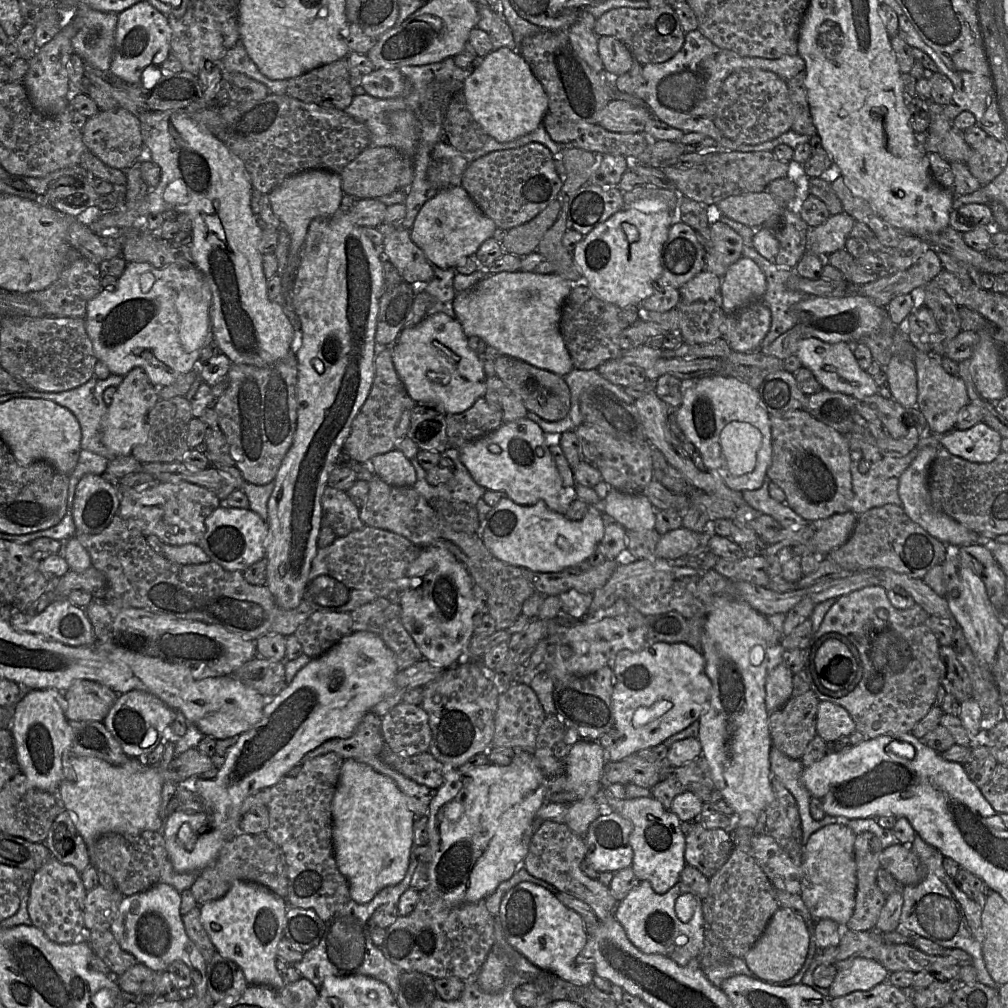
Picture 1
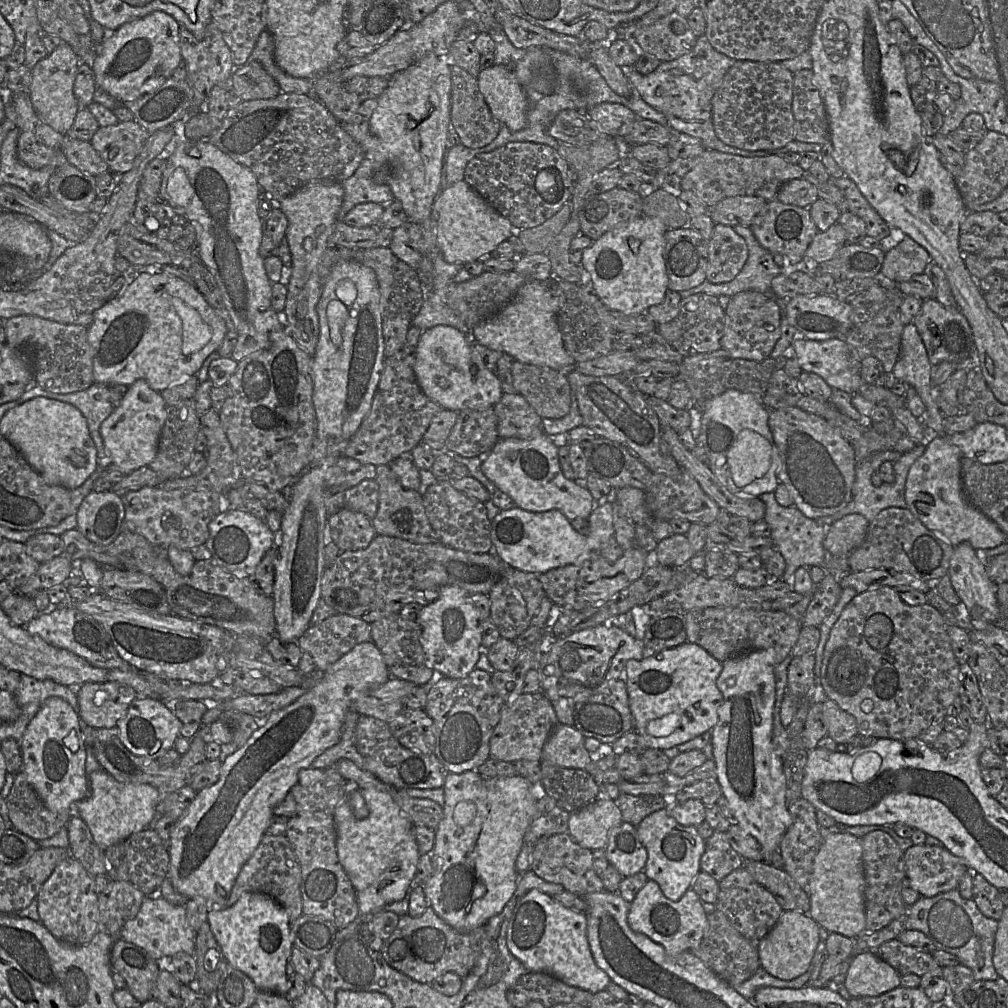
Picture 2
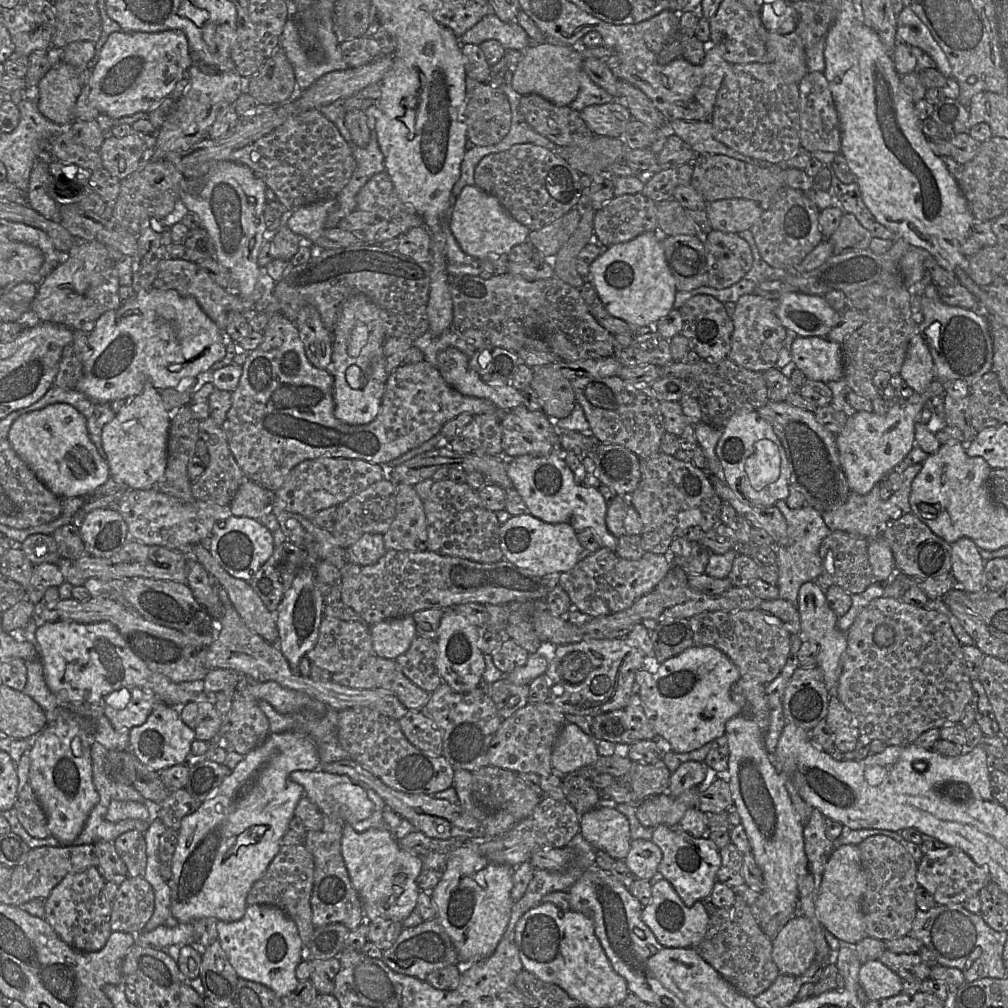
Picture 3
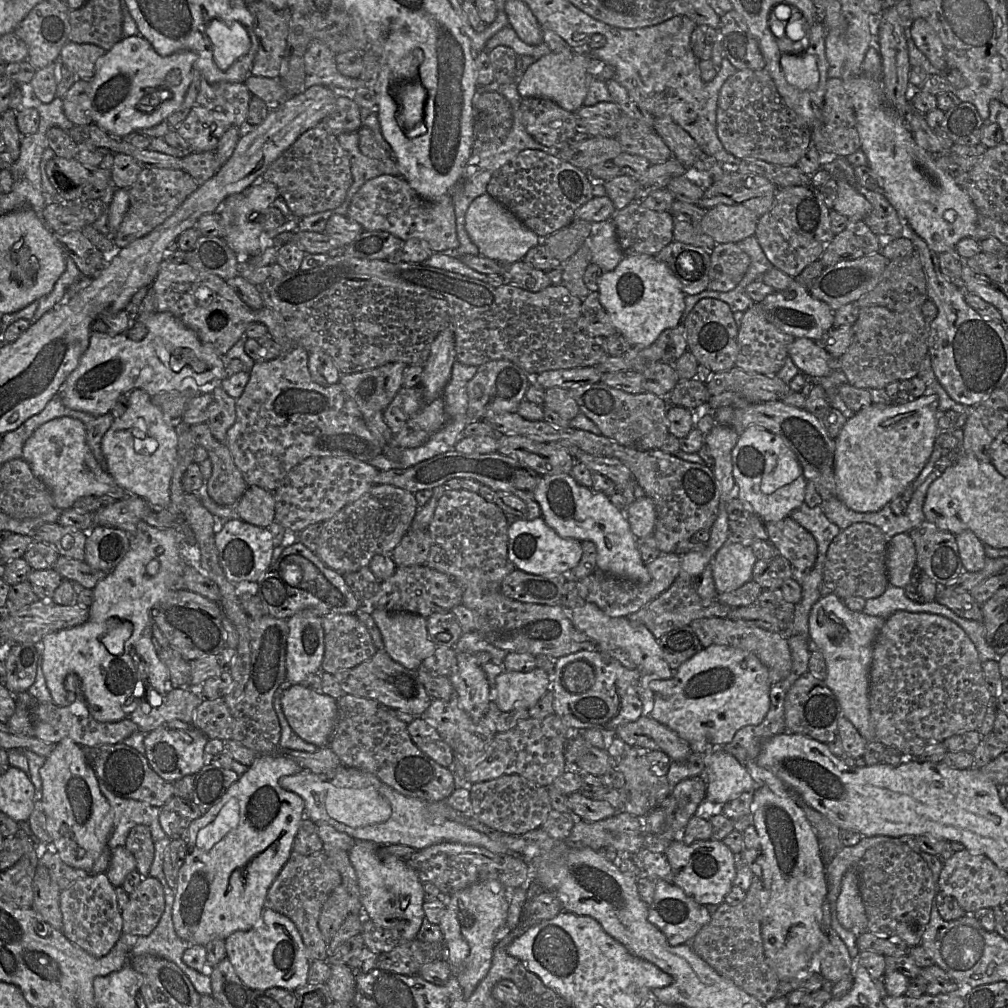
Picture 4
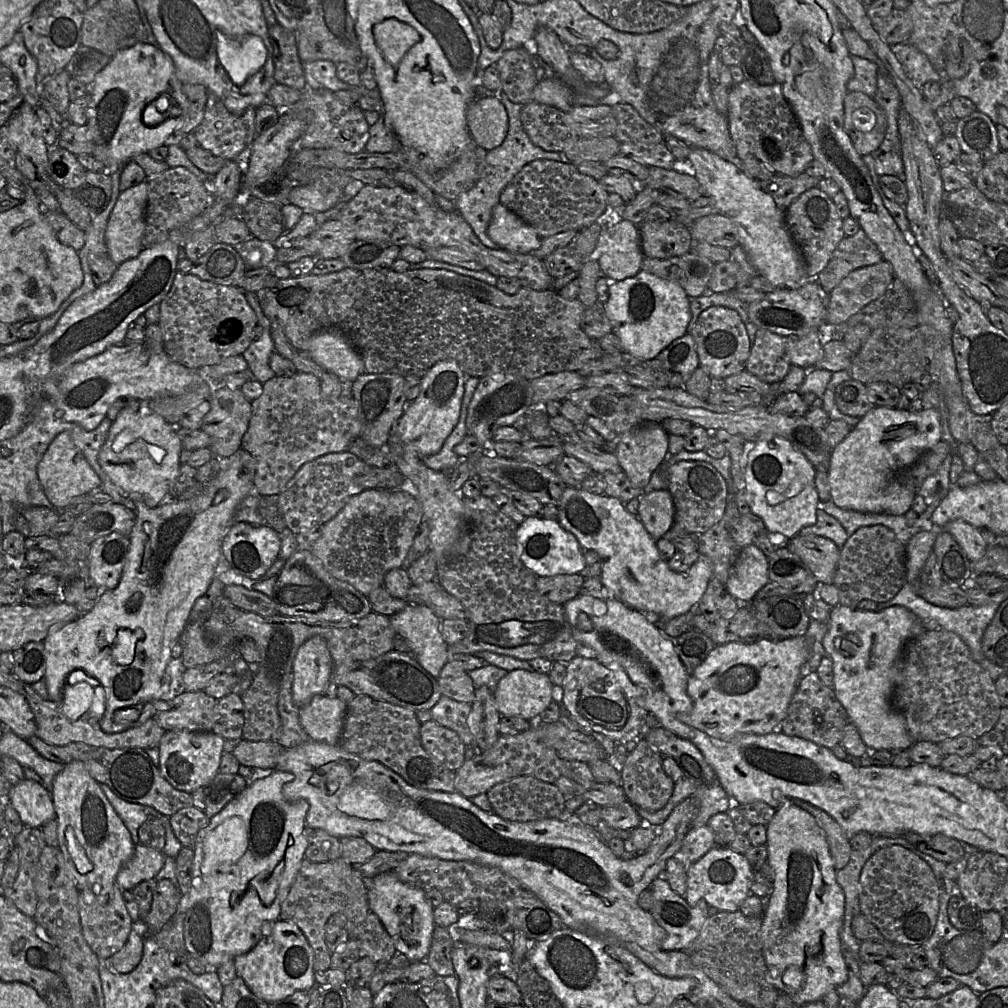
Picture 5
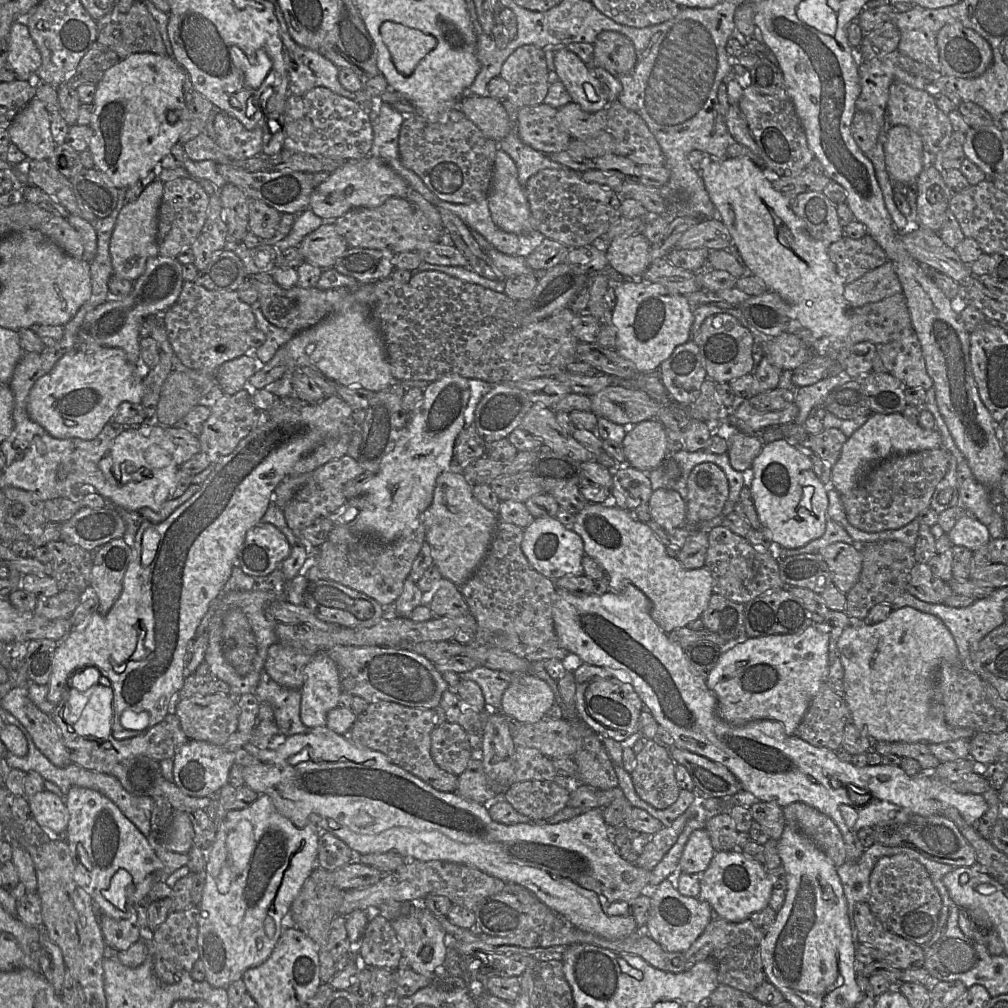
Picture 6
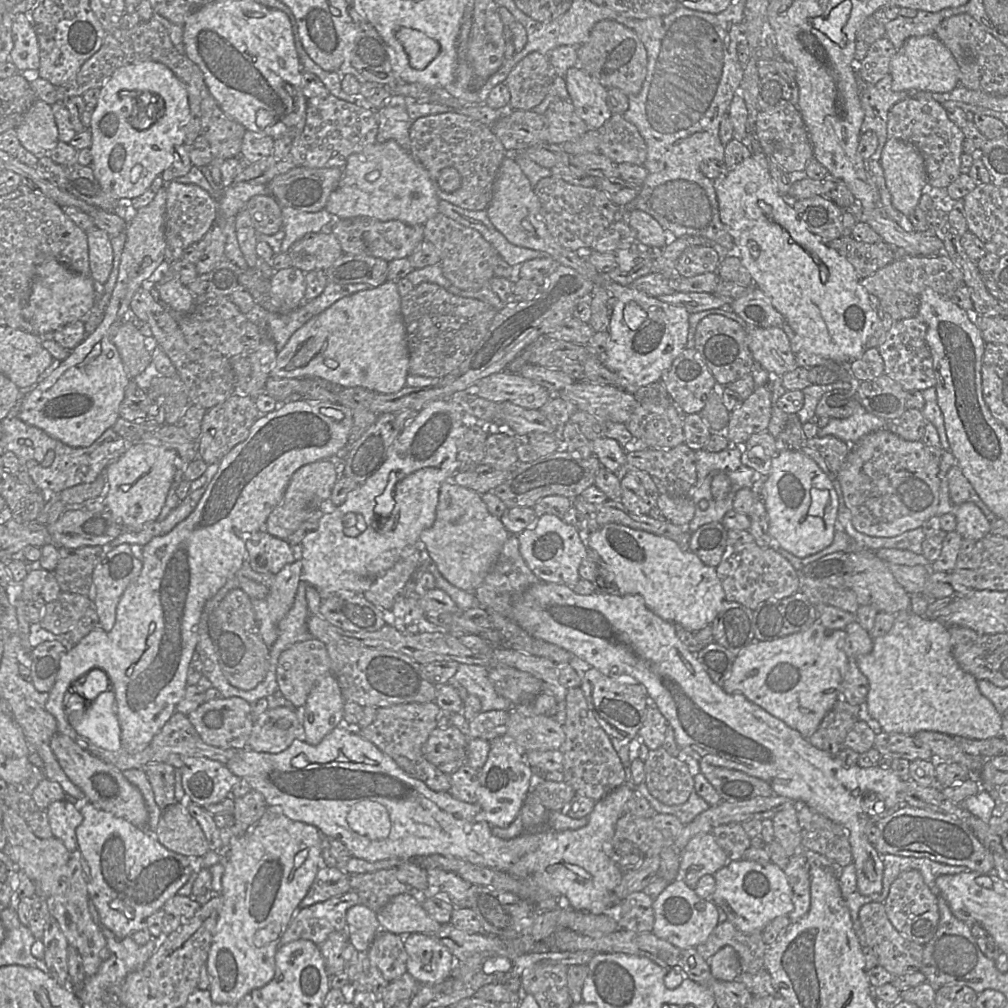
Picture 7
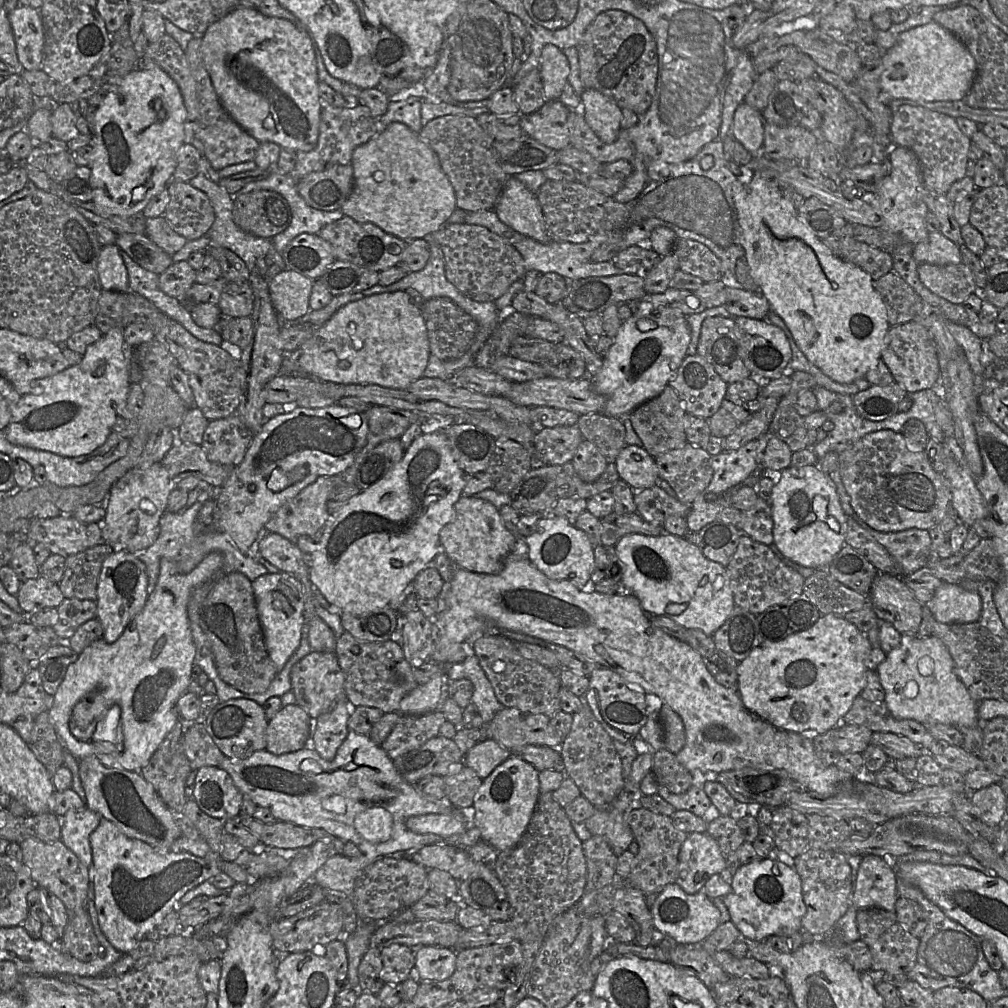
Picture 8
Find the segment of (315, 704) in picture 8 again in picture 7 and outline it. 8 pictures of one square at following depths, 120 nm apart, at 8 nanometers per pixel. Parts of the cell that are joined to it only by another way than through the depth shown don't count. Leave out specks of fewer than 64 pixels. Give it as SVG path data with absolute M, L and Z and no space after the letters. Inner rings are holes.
M312 638L295 643L280 654L276 678L281 693L295 707L303 709L312 688L330 672L327 646Z

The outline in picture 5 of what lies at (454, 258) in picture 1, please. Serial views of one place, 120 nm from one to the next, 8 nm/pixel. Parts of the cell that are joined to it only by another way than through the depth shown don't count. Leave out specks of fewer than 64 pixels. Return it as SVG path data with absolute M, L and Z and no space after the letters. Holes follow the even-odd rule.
M501 203L493 208L487 233L500 248L521 254L529 254L538 249L543 239Z

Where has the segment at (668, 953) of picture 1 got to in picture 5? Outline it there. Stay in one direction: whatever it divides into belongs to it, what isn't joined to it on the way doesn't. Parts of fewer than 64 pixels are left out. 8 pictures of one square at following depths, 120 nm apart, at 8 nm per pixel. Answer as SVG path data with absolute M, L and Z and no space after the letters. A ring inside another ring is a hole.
M665 876L657 877L651 884L653 907L651 915L665 931L661 947L665 951L684 951L698 937L709 918L709 905L699 901L695 907L675 893Z

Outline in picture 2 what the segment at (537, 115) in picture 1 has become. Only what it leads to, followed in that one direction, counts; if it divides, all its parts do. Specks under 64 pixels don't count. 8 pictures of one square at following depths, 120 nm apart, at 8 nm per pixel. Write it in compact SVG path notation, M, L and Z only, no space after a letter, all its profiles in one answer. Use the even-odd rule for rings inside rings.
M492 65L477 76L479 89L492 115L511 131L527 125L527 96L511 66Z

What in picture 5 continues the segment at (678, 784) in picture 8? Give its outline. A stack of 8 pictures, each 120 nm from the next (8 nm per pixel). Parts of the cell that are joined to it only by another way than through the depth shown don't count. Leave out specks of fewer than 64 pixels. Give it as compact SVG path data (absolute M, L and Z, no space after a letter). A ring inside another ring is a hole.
M640 739L621 767L621 786L626 800L632 805L647 811L658 811L669 801L674 788L672 781L664 772L663 756L644 739Z

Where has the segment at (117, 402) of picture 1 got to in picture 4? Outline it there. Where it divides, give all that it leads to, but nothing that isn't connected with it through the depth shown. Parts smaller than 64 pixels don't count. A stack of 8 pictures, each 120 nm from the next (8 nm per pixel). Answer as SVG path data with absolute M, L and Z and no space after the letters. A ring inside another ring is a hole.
M151 400L128 403L119 418L104 434L102 453L108 473L116 484L130 495L140 497L154 508L170 505L170 485L177 457L177 433L175 422L167 419Z

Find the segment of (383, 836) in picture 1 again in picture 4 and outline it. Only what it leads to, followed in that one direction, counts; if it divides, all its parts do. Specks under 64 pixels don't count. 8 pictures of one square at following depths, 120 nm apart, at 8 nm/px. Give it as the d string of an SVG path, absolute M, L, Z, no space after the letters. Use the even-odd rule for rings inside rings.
M356 840L348 852L349 860L356 872L360 902L363 915L383 928L389 929L400 941L416 939L425 918L423 904L425 892L417 873L406 861L394 856L379 858L380 846L366 841Z

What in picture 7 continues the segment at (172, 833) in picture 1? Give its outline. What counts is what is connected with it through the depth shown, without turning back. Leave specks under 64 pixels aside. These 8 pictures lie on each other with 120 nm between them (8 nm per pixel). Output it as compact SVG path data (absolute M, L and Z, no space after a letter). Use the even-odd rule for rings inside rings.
M267 807L258 823L241 837L233 838L227 853L224 853L224 873L221 879L222 907L215 926L206 961L209 973L211 999L217 1004L236 1005L252 990L268 984L275 975L275 955L280 939L318 870L322 866L322 841L320 830L300 821L295 821L279 810Z

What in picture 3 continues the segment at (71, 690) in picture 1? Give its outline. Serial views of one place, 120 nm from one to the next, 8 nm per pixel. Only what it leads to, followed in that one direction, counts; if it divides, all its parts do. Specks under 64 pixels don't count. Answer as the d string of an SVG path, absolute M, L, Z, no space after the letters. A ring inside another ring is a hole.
M139 686L122 688L107 696L119 693L123 689L127 689L131 695L127 705L121 709L113 709L106 703L105 697L103 700L104 714L116 729L130 730L144 724L154 707L162 701Z

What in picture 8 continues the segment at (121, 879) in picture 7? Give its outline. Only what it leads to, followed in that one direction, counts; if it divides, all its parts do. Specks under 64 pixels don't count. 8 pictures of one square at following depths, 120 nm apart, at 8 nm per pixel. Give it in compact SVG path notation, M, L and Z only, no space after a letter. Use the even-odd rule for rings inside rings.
M104 817L90 835L90 844L90 881L94 886L99 926L111 945L122 954L130 952L148 932L155 930L189 890L223 873L215 861L188 852L159 850L130 838Z

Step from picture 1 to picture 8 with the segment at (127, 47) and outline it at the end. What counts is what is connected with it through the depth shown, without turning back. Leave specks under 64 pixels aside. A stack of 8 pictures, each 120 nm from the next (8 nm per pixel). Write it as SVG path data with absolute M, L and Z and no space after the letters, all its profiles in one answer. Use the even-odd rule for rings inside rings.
M138 68L127 74L104 96L95 115L91 145L92 201L106 213L128 217L142 212L148 202L161 193L172 180L177 153L184 144L187 110L177 83L160 68Z

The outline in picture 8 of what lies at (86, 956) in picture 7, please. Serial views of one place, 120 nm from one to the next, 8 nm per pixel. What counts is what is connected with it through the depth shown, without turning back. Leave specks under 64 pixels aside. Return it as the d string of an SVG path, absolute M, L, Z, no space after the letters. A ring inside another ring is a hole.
M27 838L19 843L22 850L22 862L29 868L32 880L57 896L68 912L87 909L89 867L65 846L61 840L44 842L36 838Z

